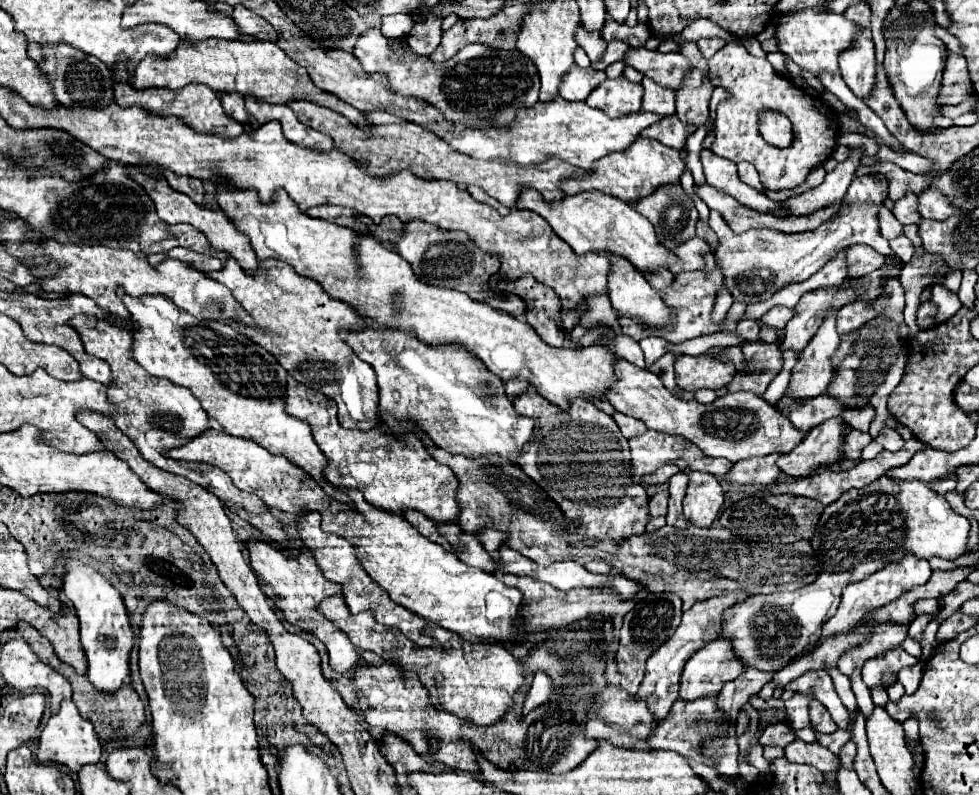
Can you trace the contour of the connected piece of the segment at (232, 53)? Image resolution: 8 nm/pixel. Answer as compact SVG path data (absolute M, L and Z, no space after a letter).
M209 38L203 42L179 42L179 50L167 58L167 62L159 62L159 58L145 58L139 62L135 70L135 82L129 82L133 88L169 88L169 90L181 90L189 82L199 82L209 86L211 90L219 94L241 94L241 96L253 96L257 102L269 102L269 104L287 104L293 100L307 100L325 108L331 108L351 122L359 124L365 132L371 132L371 124L365 120L365 112L353 108L351 104L335 98L335 94L319 90L311 78L307 76L307 70L303 70L299 64L295 64L275 42L241 42L241 40L219 40Z

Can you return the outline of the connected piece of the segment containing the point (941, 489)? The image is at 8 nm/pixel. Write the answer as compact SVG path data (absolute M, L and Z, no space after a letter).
M943 478L943 480L939 480L939 482L933 482L933 484L929 484L933 490L937 490L939 494L947 494L947 492L953 492L955 490L955 478Z

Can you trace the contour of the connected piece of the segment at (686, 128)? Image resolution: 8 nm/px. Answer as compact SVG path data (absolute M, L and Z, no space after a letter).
M665 116L663 122L659 122L659 126L649 126L647 130L643 130L643 136L645 138L655 138L657 142L661 142L669 148L681 150L685 146L687 136L691 136L695 130L697 130L697 126L683 124L675 116Z

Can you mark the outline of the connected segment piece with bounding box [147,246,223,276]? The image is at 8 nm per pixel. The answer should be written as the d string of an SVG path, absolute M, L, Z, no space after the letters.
M177 246L177 248L171 248L167 252L159 252L159 254L149 254L147 260L151 266L157 266L159 262L163 262L165 258L175 258L175 260L181 260L185 262L187 266L203 272L205 276L213 274L213 272L219 272L223 270L223 262L215 256L209 256L209 254L203 254L203 252L195 252L195 250L187 250L183 246Z

